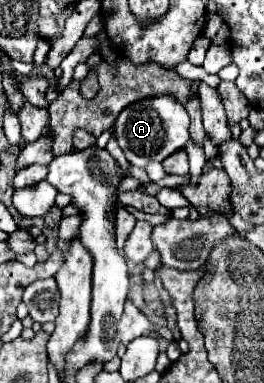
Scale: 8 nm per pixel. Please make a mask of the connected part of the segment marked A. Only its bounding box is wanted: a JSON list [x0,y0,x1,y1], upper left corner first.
[114,95,190,167]

